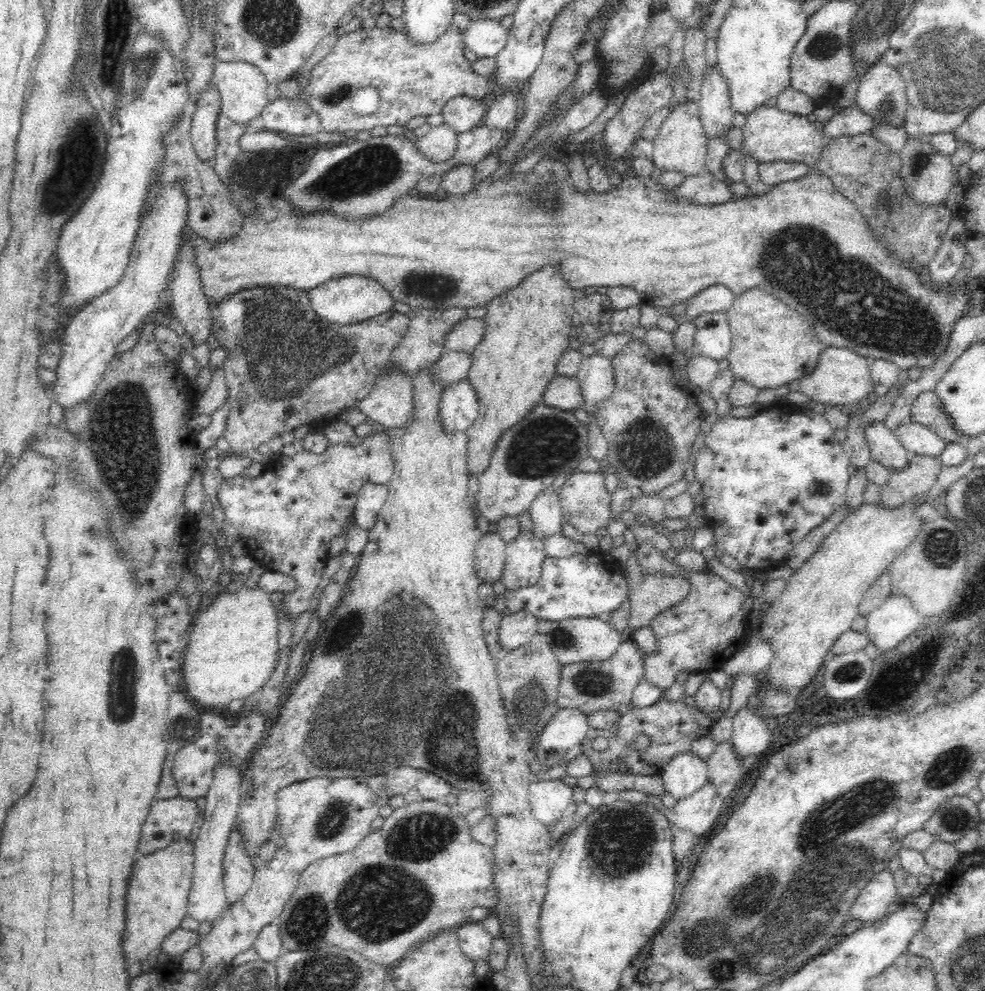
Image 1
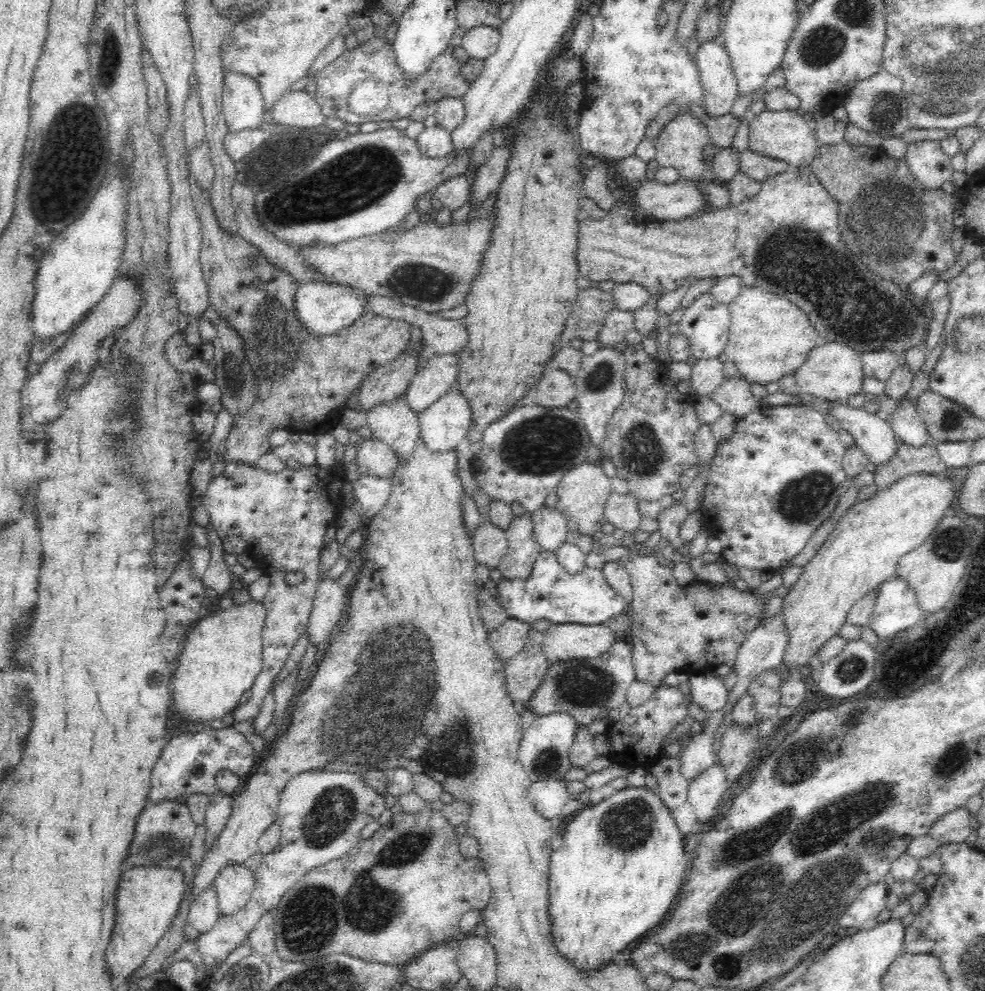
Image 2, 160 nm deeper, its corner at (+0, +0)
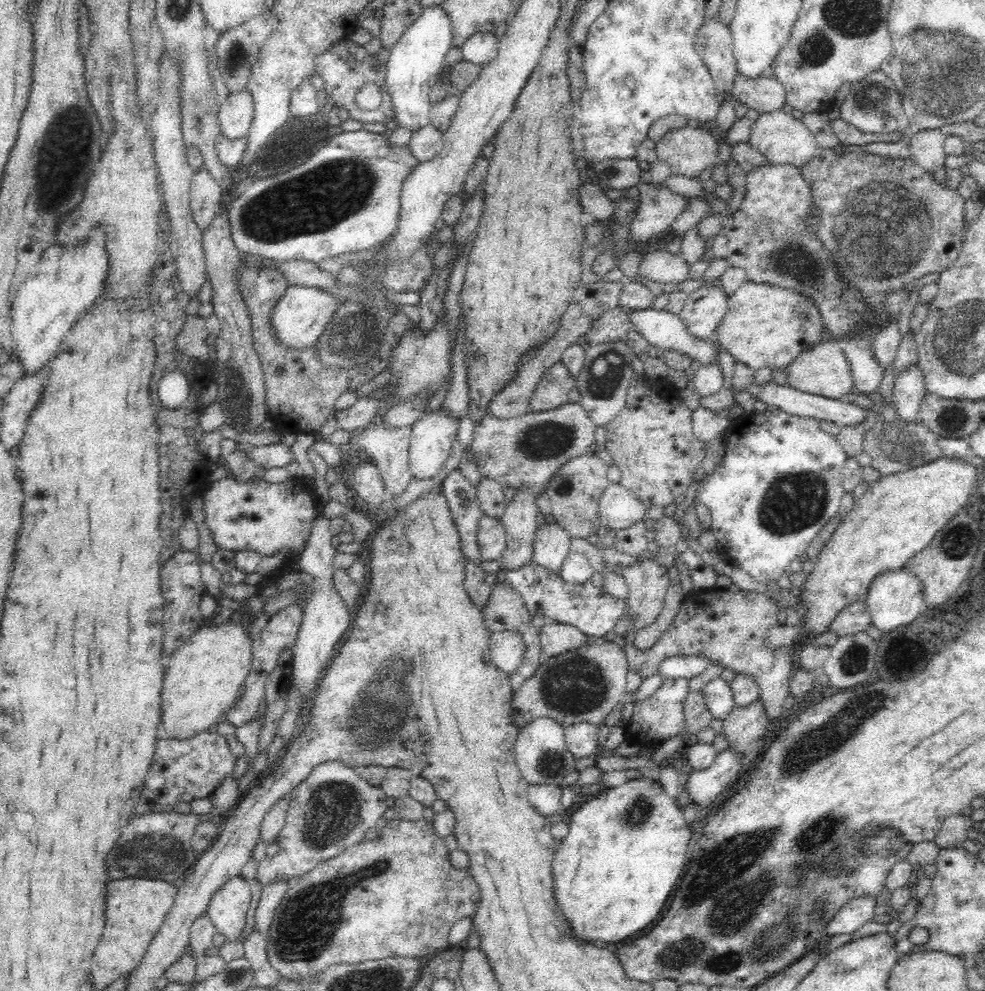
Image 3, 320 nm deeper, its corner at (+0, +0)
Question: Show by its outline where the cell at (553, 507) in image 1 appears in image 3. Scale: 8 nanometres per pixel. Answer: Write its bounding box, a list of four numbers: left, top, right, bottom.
[532,522,571,576]

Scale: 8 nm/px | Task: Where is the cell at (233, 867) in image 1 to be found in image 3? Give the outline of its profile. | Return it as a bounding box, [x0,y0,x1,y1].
[206,875,252,942]

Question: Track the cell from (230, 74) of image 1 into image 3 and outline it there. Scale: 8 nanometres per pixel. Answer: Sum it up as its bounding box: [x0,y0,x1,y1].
[217,90,254,140]

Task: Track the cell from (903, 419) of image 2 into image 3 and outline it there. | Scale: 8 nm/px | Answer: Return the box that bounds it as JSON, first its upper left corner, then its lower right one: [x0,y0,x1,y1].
[892,364,927,422]

